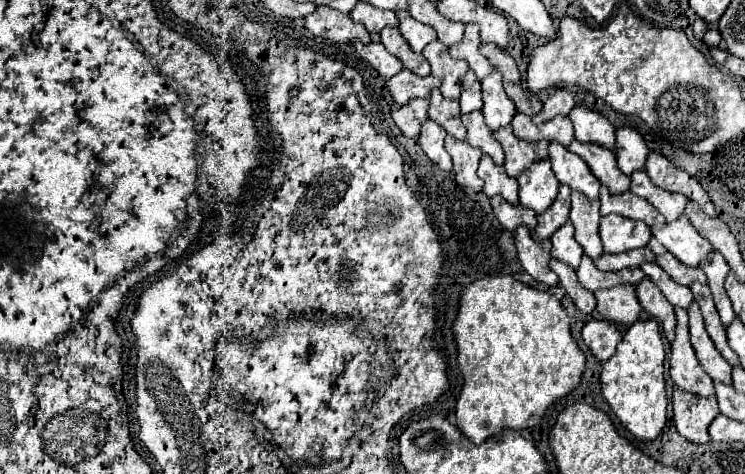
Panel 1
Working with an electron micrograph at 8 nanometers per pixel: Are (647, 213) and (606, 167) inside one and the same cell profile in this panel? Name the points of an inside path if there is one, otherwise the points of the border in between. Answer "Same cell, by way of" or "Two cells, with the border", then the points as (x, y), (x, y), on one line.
Two cells, with the border (601, 184), (606, 185), (606, 187), (608, 187), (609, 189), (609, 192), (612, 192), (612, 195), (619, 195), (620, 193), (625, 193), (629, 190)

